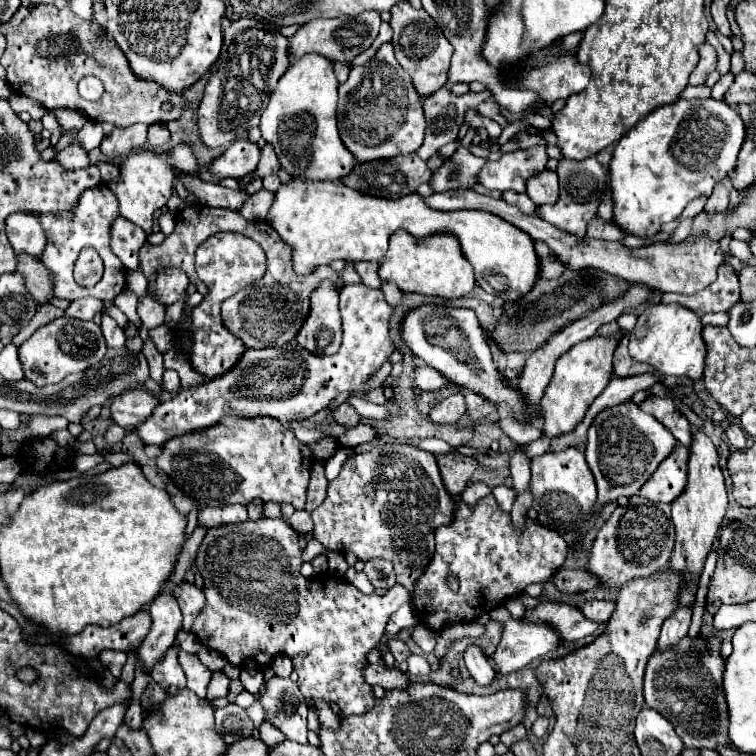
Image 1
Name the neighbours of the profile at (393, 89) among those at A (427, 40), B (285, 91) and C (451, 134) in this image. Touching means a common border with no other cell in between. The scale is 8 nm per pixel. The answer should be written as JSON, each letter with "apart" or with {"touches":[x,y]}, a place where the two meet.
{"A":{"touches":[405,70]},"B":{"touches":[338,127]},"C":{"touches":[425,124]}}

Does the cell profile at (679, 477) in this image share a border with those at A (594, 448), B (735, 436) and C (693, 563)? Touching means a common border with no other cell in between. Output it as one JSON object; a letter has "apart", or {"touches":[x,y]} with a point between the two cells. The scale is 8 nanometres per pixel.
{"A":{"touches":[656,469]},"B":"apart","C":{"touches":[686,476]}}

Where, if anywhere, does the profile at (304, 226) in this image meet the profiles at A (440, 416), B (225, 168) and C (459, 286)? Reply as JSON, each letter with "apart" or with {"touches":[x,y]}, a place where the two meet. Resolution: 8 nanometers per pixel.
{"A":"apart","B":"apart","C":{"touches":[435,234]}}

